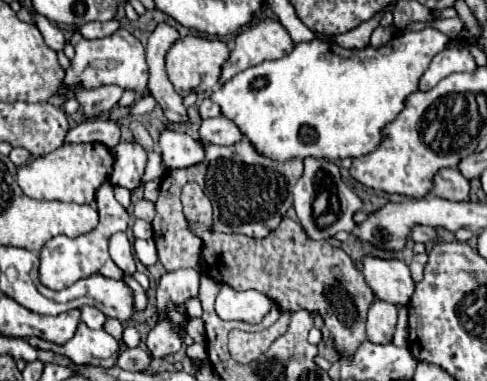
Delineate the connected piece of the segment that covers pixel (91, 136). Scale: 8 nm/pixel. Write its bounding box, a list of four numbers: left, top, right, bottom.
[66,117,120,149]

